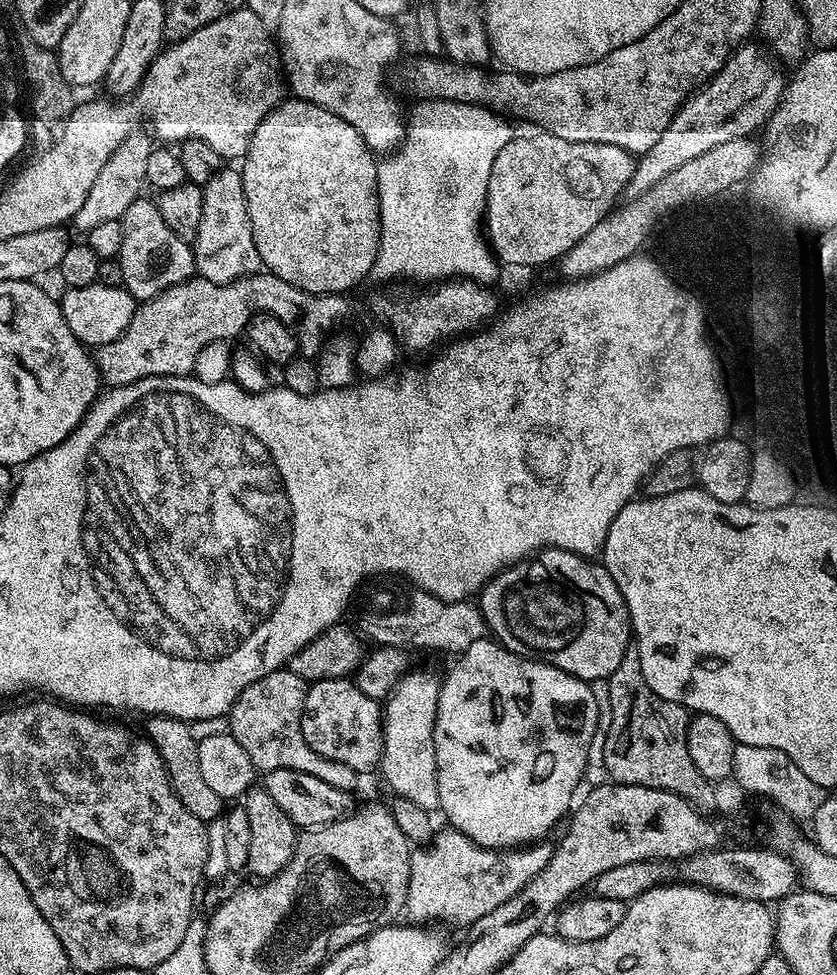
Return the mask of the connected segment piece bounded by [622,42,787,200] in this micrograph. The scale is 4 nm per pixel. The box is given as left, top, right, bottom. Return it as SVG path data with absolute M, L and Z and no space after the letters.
M752 42L742 44L733 51L727 62L707 84L685 100L670 125L662 132L662 137L658 138L658 141L654 142L654 146L637 159L631 180L622 193L626 200L633 200L646 193L655 183L670 174L670 170L677 169L678 166L682 166L683 163L696 158L699 154L704 154L726 142L747 139L753 135L754 130L759 131L767 123L774 109L780 104L784 89L787 87L787 79L786 74L784 76L780 70L781 65L763 47L760 48L756 48Z

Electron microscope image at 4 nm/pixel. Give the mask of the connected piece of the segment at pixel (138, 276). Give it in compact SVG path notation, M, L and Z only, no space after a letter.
M141 198L135 200L120 220L122 226L122 250L119 254L122 266L123 288L137 302L147 302L158 294L170 290L170 286L178 286L182 282L193 279L196 272L196 257L192 244L182 242L170 226L166 226L166 218L162 218L162 210L158 210L155 199Z

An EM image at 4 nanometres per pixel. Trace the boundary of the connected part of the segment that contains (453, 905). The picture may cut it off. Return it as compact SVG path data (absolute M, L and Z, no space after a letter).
M441 827L433 836L432 843L417 847L410 858L407 919L412 922L457 920L464 926L470 926L478 918L490 914L490 910L498 910L498 906L510 902L510 898L517 896L531 880L538 878L538 874L546 870L546 864L550 862L553 851L553 845L548 845L548 842L537 842L515 848L483 848L470 838L466 838L466 834L462 834L456 828Z

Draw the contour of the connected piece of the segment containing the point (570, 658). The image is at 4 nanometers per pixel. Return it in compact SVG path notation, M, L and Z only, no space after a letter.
M545 548L535 553L527 562L513 564L505 568L504 571L498 573L480 589L478 607L481 614L485 616L489 633L495 637L503 648L519 656L526 656L529 660L540 660L543 664L554 666L579 680L589 682L597 682L596 680L600 680L600 682L607 681L608 677L614 674L614 670L618 670L618 662L622 662L626 650L630 647L630 641L633 639L632 621L628 619L628 607L614 582L614 578L610 578L610 574L604 569L603 563L587 556L580 556L576 552L567 552L561 548Z

